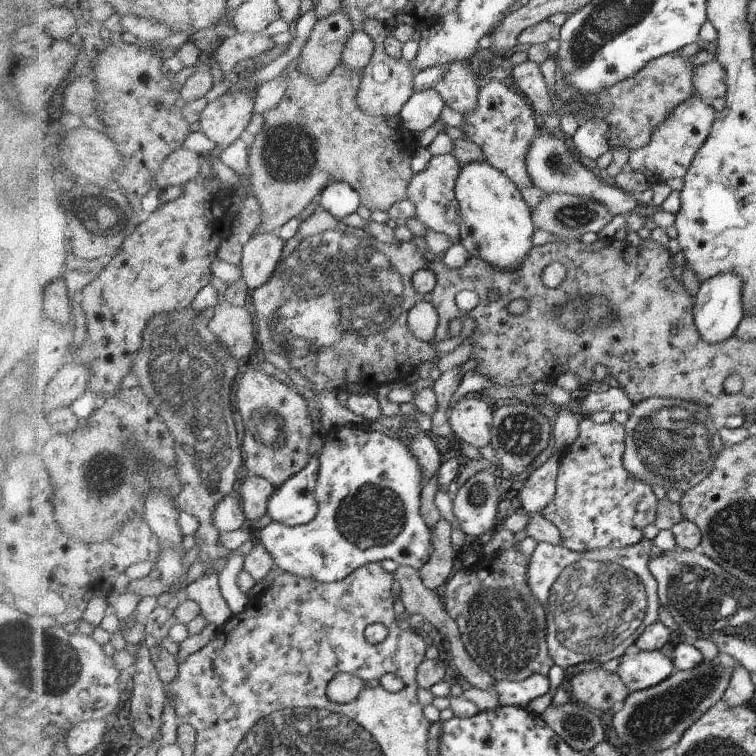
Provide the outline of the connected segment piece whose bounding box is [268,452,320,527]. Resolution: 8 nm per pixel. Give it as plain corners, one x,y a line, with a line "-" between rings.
320,452
315,453
309,465
291,478
275,494
269,503
273,521
296,527
309,524
320,510
316,498
320,470

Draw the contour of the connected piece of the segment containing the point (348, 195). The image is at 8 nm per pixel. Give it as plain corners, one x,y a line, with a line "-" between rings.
330,182
318,198
319,205
335,217
346,218
358,212
361,202
358,192
348,182

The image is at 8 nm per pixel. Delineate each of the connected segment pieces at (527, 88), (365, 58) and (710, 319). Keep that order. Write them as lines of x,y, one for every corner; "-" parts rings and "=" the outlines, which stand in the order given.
528,61
512,66
512,78
516,86
528,96
532,102
531,108
534,108
538,114
546,117
547,114
558,112
558,108
552,104
552,98
548,94
546,80
540,70
541,66
534,62
=
356,29
342,50
340,64
352,72
363,72
374,55
374,45
374,40
366,32
=
724,272
701,283
692,310
695,325
702,340
717,344
735,334
742,319
745,318
744,288
745,281
735,272

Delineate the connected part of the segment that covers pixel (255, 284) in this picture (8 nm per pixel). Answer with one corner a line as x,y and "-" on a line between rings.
280,232
260,236
254,234
244,240
242,267
252,292
272,280
282,262
283,254
284,243

